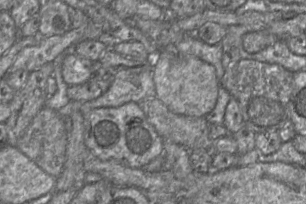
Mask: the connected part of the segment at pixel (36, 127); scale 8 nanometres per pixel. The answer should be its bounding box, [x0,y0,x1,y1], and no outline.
[16,107,67,178]

